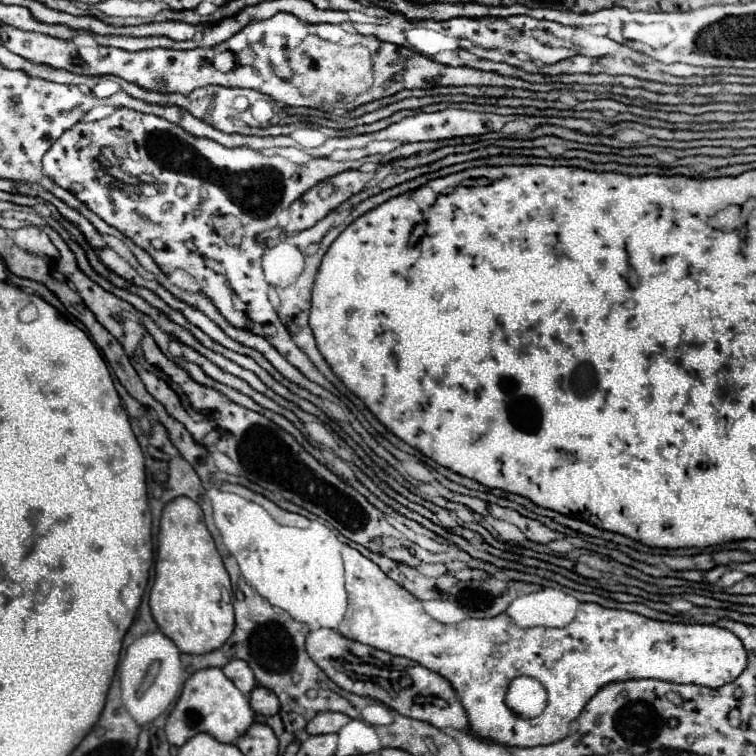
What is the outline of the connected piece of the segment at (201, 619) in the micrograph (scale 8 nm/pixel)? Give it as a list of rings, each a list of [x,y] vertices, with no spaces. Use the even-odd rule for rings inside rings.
[[[177,497],[163,509],[159,541],[157,541],[157,561],[155,561],[155,581],[149,593],[149,607],[159,631],[169,637],[181,653],[189,655],[203,655],[219,649],[233,633],[235,617],[231,605],[231,583],[229,575],[223,567],[221,555],[213,543],[211,533],[205,527],[203,511],[195,501],[187,497]]]

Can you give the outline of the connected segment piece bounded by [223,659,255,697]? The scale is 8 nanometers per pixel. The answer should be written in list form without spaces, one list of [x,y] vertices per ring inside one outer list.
[[[231,661],[223,667],[223,673],[233,681],[233,685],[247,697],[253,689],[255,689],[255,677],[253,671],[249,669],[249,665],[245,665],[245,661]]]

